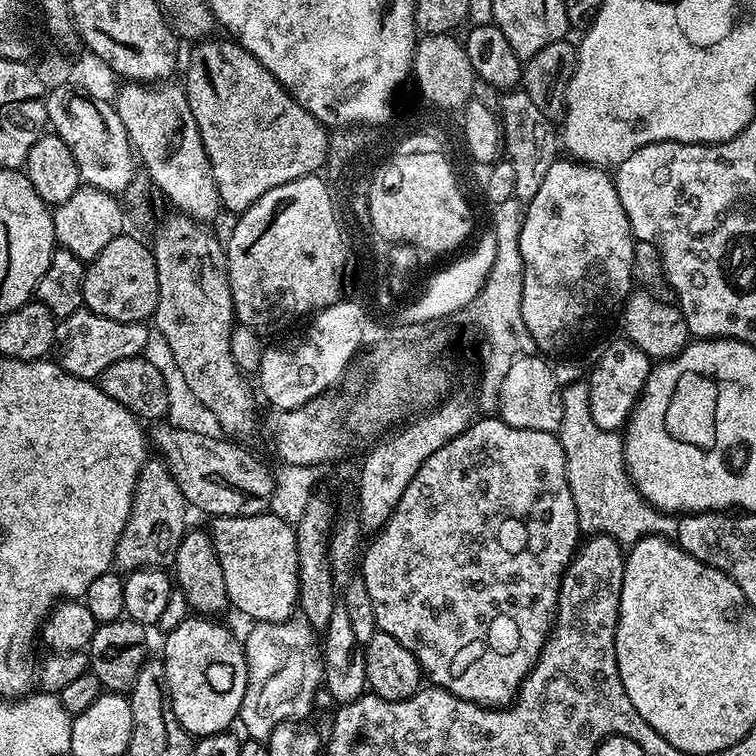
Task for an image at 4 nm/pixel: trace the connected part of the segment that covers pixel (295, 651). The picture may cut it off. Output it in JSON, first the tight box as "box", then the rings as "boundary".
{"box":[238,618,322,741],"boundary":[[[303,618],[285,620],[282,624],[256,622],[251,627],[248,637],[242,640],[248,677],[238,720],[241,725],[244,723],[251,739],[267,741],[280,724],[300,722],[311,714],[316,687],[319,689],[322,684],[322,662],[313,630]]]}

